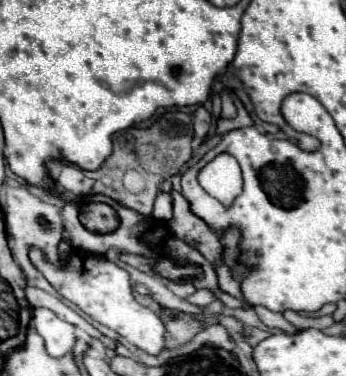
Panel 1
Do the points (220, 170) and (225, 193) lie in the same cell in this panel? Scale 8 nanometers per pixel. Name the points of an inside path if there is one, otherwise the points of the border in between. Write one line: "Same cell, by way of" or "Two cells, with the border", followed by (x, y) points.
Same cell, by way of (224, 182)

